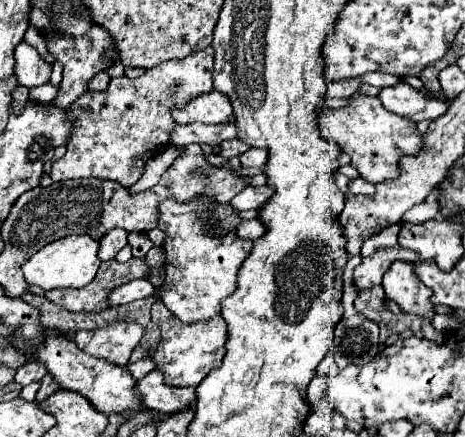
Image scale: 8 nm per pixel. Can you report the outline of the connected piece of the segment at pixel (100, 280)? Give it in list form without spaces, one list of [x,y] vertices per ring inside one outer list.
[[[131,257],[127,263],[117,263],[115,259],[111,261],[105,261],[101,263],[99,271],[97,271],[97,277],[83,289],[53,289],[53,291],[47,291],[45,297],[73,313],[99,313],[103,309],[109,307],[109,293],[119,287],[119,285],[125,285],[133,279],[139,279],[139,277],[147,277],[149,273],[149,267],[145,263],[145,259],[137,259],[137,257]]]

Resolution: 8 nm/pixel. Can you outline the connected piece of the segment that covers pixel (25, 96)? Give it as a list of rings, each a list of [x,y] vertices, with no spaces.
[[[17,85],[15,91],[12,92],[13,98],[13,110],[15,113],[20,113],[25,107],[29,99],[29,89],[23,87],[23,85]]]

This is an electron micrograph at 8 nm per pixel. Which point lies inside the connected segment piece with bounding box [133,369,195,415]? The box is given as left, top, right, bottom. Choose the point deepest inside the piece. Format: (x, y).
(154, 394)

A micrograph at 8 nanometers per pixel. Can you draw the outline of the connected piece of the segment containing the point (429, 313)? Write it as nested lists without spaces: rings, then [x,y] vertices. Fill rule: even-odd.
[[[393,261],[383,277],[383,289],[405,313],[419,317],[433,317],[433,303],[429,301],[431,289],[417,281],[413,265],[407,261]]]

